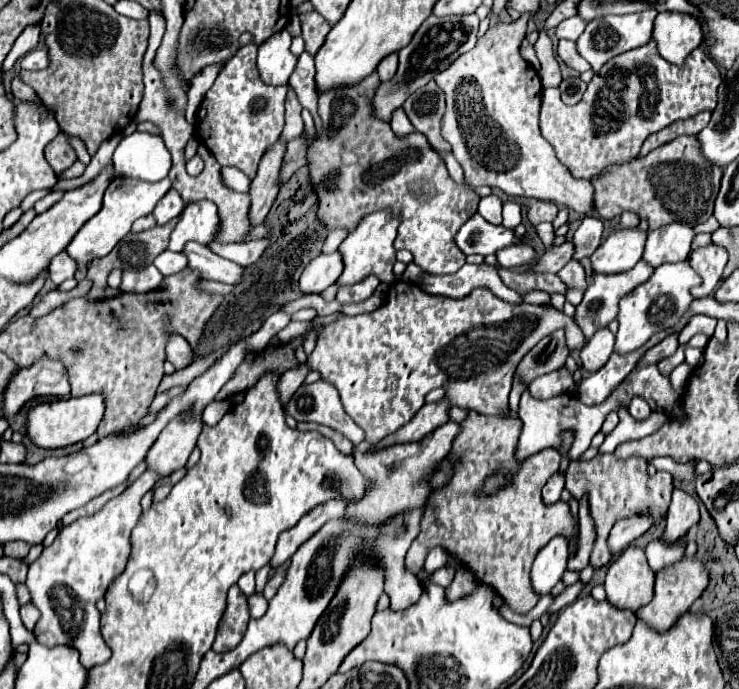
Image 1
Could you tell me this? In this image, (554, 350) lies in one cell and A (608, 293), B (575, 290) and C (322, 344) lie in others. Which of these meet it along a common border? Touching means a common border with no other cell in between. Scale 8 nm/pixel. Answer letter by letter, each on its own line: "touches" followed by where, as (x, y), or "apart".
A: apart
B: apart
C: touches (539, 341)

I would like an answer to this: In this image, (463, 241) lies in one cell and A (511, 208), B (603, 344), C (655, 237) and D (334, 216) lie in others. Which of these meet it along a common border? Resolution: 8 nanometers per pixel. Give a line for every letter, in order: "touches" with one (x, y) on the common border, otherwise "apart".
A: touches (507, 227)
B: apart
C: apart
D: touches (457, 233)

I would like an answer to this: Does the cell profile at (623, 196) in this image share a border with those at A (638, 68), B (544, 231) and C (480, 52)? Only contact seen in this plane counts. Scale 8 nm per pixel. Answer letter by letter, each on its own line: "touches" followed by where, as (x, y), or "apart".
A: touches (612, 164)
B: apart
C: touches (593, 194)

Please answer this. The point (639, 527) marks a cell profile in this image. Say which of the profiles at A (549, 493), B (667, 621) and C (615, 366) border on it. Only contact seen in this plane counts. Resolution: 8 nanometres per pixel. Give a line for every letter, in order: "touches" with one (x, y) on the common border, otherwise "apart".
A: apart
B: apart
C: apart

